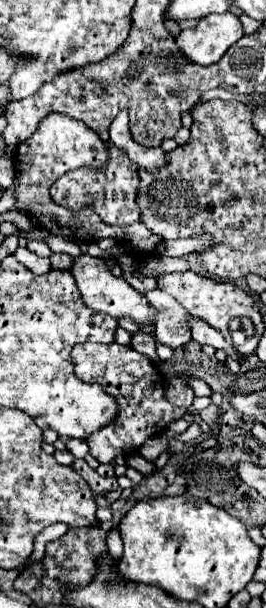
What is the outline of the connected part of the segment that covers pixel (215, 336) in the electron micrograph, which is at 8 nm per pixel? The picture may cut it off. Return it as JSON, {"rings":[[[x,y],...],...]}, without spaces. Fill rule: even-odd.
{"rings":[[[191,317],[191,331],[193,331],[193,339],[199,341],[201,345],[211,345],[215,349],[221,349],[221,351],[227,353],[227,357],[231,357],[231,359],[235,359],[239,363],[245,361],[245,355],[241,355],[235,349],[233,343],[227,343],[223,339],[223,335],[217,329],[213,329],[209,323],[205,323],[205,321],[197,319],[197,317]]]}

